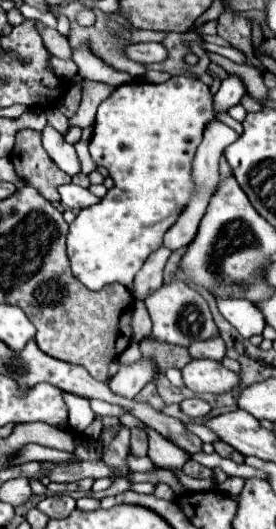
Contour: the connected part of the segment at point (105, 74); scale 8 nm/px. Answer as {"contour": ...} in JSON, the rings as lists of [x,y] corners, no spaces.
{"contour":[[[86,41],[78,49],[74,49],[72,59],[78,65],[78,77],[80,79],[102,81],[102,83],[108,83],[112,87],[120,87],[120,85],[132,81],[130,73],[118,71],[118,69],[110,67],[108,63],[104,63],[100,57],[96,57]]]}

